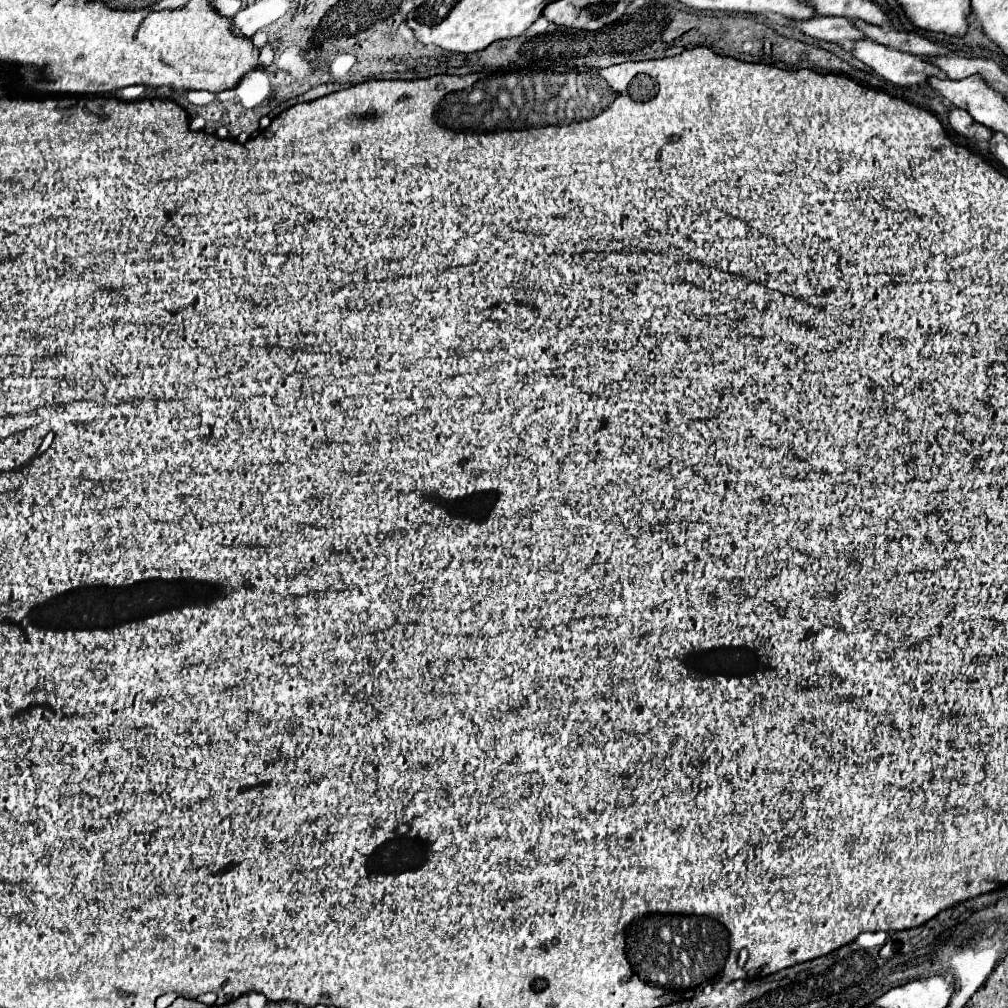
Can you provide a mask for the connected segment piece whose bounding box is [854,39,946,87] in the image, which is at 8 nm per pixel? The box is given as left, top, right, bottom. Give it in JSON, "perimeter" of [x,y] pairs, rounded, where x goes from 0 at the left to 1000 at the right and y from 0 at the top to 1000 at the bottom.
{"perimeter":[[[863,39],[849,41],[849,57],[865,66],[873,76],[887,84],[913,84],[919,82],[921,76],[938,76],[935,68],[931,68],[925,61],[903,55],[891,49],[883,49],[879,45],[871,45]]]}

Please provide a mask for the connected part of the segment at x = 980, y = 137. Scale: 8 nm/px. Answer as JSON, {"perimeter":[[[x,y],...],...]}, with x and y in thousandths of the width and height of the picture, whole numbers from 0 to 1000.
{"perimeter":[[[956,108],[942,110],[942,124],[950,134],[966,140],[982,140],[982,136],[986,134],[984,128],[978,128],[976,124],[970,124],[968,120],[964,120],[962,112],[958,112]]]}

